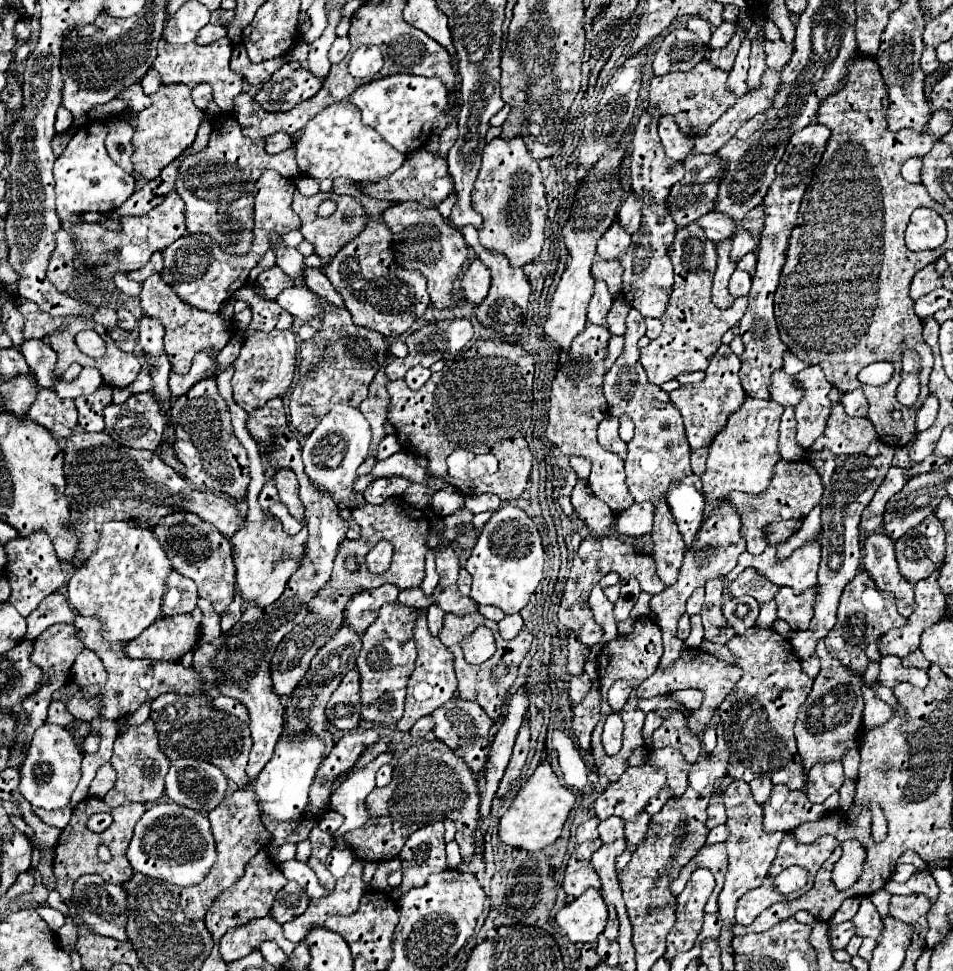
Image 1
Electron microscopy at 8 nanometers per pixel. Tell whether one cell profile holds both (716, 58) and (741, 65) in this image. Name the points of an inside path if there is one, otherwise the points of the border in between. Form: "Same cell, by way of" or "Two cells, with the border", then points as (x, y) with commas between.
Two cells, with the border (728, 72), (733, 68), (741, 43), (743, 42), (743, 39), (746, 36)

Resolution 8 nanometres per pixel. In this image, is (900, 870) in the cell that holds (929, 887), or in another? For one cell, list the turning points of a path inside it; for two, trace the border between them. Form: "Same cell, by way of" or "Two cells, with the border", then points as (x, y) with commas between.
Two cells, with the border (891, 878), (898, 882), (907, 882), (914, 874), (920, 874), (922, 872)

